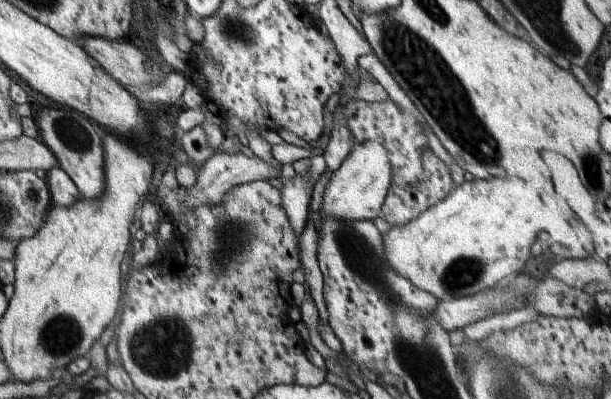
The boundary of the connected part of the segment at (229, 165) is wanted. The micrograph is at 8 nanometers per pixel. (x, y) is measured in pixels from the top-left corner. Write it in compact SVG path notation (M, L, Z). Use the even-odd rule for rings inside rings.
M217 152L210 159L203 162L202 168L197 174L196 183L188 189L188 198L184 205L188 209L199 205L216 205L234 186L252 183L253 181L267 181L269 178L278 178L281 165L273 166L269 161L264 161L256 154L249 157L244 153Z

